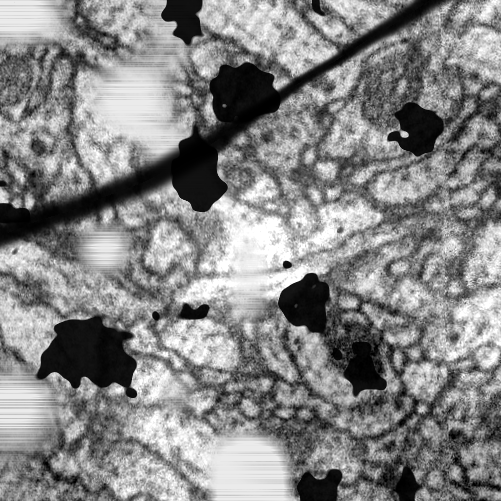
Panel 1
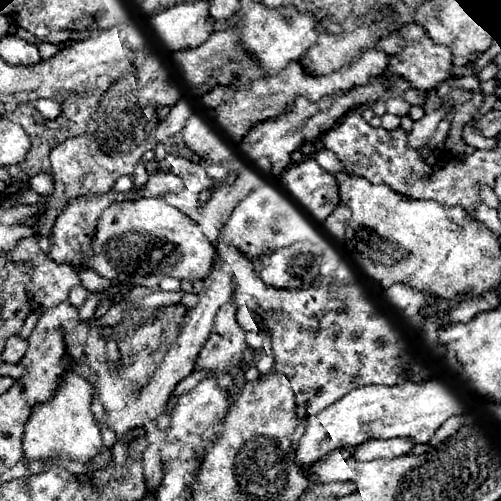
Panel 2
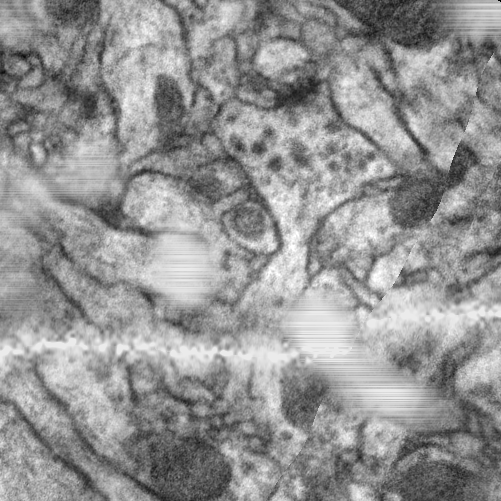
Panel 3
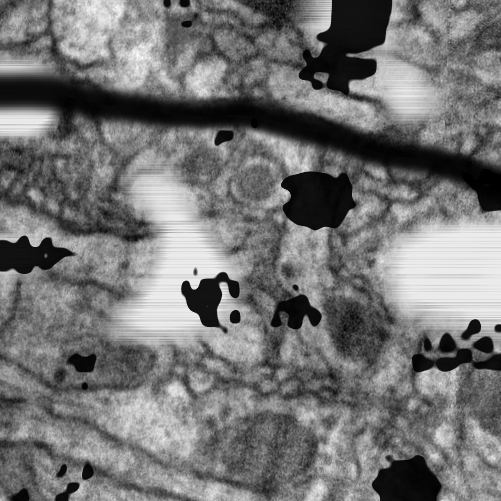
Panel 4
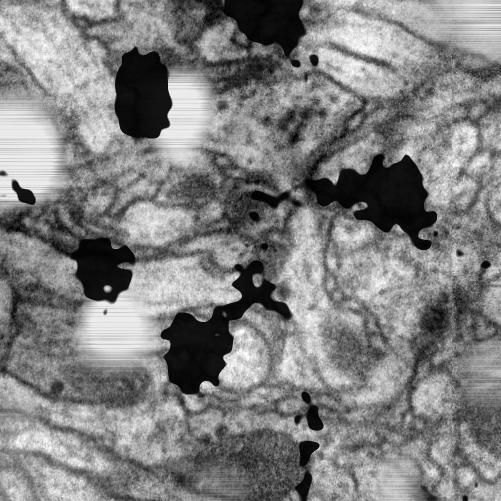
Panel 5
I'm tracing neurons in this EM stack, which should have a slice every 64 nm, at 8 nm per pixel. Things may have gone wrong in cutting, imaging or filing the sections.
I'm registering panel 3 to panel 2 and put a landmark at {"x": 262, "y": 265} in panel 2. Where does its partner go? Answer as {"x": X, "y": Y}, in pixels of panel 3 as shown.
{"x": 263, "y": 255}

